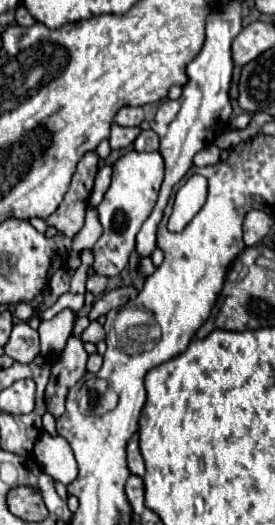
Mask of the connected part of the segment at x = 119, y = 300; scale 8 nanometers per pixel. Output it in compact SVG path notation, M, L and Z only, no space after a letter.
M125 286L125 288L115 288L111 292L105 292L95 304L93 310L89 312L91 320L97 320L99 316L105 316L109 310L113 308L121 308L125 306L129 300L135 300L135 296L139 294L139 290L135 286Z

